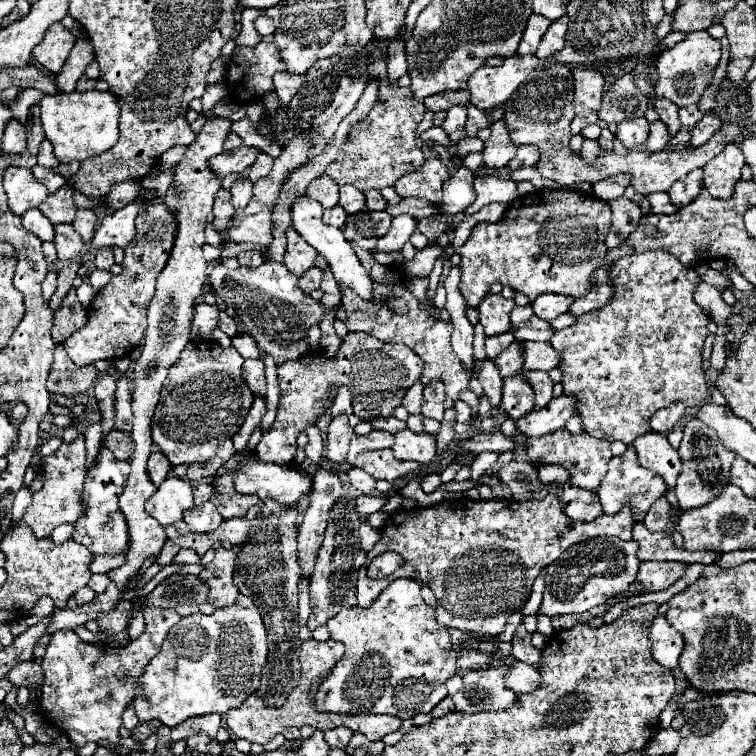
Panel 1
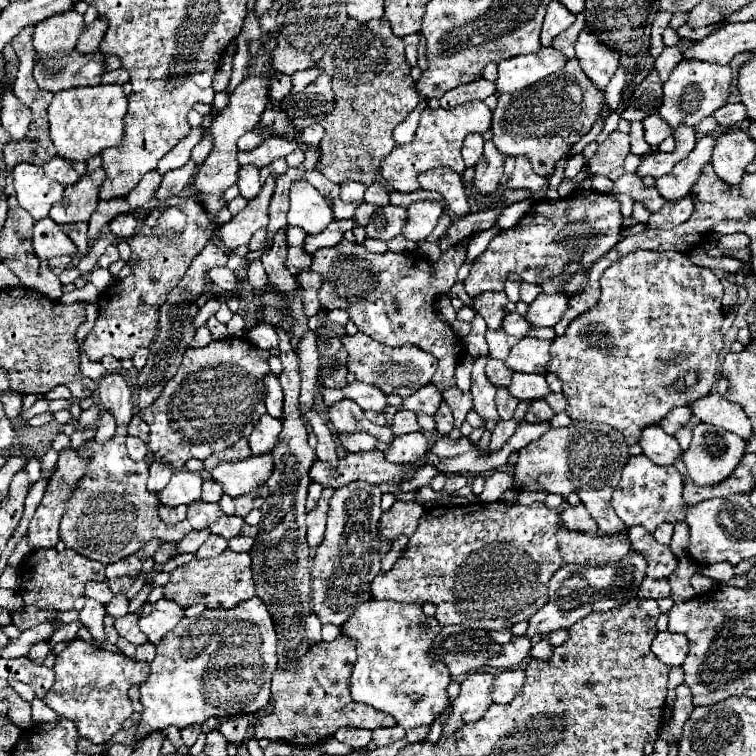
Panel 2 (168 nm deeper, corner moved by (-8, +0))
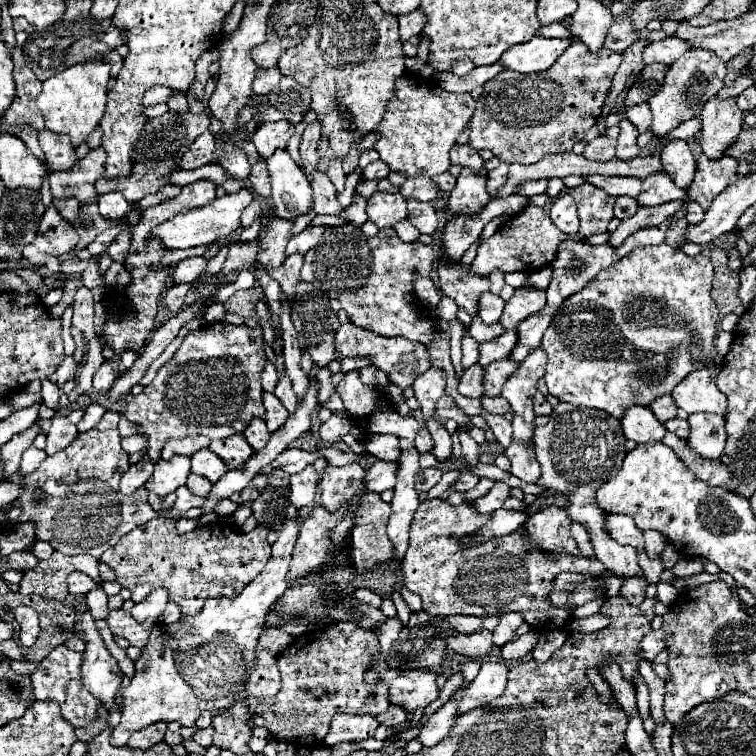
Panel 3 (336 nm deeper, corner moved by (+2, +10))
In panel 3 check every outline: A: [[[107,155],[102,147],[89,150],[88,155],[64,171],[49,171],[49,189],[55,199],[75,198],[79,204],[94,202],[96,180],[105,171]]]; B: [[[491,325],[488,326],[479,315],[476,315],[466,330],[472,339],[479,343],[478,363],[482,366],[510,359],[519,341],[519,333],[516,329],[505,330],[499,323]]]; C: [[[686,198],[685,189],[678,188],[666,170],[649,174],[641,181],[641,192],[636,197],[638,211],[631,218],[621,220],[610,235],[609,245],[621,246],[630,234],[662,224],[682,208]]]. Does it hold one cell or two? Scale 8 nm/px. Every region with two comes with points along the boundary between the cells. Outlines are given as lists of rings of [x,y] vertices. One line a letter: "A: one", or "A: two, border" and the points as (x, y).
A: one
B: two, border (505, 330), (489, 341), (479, 344)
C: two, border (682, 201), (674, 199), (658, 205), (639, 205)

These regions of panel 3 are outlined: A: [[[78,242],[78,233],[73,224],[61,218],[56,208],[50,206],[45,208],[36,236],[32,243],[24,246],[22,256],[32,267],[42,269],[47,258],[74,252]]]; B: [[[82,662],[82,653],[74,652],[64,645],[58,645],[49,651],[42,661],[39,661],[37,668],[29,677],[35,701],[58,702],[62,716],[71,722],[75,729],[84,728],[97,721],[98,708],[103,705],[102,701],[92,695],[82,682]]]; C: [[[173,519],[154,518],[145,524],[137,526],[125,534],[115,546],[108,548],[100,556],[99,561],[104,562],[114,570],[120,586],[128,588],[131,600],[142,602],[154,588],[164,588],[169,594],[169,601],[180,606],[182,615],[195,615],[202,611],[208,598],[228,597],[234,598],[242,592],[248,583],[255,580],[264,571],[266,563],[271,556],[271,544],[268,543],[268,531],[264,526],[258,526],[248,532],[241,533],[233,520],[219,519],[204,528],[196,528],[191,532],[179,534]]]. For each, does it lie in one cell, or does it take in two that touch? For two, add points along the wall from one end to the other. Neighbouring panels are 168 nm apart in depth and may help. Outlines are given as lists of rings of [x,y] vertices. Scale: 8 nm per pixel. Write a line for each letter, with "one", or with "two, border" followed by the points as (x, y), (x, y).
A: one
B: one
C: one

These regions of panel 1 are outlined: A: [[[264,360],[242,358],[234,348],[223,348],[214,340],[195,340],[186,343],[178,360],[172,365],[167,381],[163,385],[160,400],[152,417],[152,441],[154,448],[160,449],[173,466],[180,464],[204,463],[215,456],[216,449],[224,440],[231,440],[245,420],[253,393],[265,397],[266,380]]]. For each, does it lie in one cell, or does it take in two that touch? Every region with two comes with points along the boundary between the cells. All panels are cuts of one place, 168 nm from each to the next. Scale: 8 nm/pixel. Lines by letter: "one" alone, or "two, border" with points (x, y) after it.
A: two, border (245, 360), (241, 365), (241, 377), (252, 393)

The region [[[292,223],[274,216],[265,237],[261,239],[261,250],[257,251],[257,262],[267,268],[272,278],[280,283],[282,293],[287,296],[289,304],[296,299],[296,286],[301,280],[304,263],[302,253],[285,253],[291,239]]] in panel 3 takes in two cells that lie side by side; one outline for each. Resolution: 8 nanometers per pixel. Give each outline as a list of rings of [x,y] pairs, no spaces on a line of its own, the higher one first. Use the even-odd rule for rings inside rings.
[[[274,216],[265,237],[261,239],[261,250],[257,251],[257,262],[260,262],[260,265],[271,269],[282,266],[287,257],[285,251],[291,239],[292,223]]]
[[[293,253],[287,255],[282,266],[276,269],[267,268],[272,278],[280,283],[282,293],[287,296],[289,304],[296,299],[296,286],[301,280],[303,263],[304,255],[302,253]]]

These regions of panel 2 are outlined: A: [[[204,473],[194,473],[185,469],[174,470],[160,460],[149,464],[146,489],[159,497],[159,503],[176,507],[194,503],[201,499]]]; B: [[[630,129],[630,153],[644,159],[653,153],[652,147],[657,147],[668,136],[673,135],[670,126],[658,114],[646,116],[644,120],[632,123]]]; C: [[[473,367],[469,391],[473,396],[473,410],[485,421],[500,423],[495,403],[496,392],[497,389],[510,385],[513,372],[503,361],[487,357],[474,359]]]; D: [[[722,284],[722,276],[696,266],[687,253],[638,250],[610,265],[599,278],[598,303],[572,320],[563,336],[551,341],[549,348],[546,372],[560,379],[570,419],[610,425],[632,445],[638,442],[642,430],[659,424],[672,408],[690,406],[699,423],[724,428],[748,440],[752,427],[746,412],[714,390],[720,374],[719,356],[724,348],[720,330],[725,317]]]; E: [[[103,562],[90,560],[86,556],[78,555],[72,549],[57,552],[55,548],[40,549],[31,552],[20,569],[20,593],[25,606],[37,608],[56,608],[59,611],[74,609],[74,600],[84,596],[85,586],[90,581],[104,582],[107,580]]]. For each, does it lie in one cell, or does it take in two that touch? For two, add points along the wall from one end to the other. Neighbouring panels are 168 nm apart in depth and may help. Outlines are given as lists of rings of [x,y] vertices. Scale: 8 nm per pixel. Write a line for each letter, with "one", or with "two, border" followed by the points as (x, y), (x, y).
A: two, border (174, 470), (167, 483), (158, 495)
B: two, border (642, 121), (644, 139), (652, 146)
C: two, border (488, 358), (483, 367), (483, 372), (489, 383), (496, 389)
D: two, border (713, 390), (694, 399), (689, 405)
E: one

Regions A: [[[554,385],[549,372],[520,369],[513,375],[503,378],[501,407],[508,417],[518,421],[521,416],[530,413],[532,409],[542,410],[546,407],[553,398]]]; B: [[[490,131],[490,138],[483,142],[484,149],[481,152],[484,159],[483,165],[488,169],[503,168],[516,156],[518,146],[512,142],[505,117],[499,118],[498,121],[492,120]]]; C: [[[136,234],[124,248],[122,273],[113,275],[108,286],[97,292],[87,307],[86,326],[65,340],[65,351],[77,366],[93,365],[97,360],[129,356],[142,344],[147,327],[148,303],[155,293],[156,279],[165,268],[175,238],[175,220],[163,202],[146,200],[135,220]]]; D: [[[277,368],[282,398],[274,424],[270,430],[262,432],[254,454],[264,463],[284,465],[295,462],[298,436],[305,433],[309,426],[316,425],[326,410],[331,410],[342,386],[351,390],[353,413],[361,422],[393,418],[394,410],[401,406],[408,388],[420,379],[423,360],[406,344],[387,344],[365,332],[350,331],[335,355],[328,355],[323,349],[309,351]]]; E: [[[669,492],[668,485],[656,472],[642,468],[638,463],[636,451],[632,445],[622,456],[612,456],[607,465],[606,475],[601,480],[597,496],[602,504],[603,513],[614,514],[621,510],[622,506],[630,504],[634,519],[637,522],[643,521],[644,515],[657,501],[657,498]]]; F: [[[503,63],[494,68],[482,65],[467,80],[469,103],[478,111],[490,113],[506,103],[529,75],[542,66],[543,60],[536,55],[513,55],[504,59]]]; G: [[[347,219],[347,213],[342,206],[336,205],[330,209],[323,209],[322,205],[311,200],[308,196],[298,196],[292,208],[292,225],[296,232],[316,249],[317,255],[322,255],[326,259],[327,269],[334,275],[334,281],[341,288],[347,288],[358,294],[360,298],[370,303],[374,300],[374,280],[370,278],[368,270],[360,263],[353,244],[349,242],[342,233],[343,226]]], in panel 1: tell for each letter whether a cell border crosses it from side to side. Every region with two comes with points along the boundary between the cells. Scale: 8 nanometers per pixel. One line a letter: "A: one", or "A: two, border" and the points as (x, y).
A: two, border (525, 371), (524, 375), (534, 392), (535, 408)
B: one
C: one
D: one
E: one
F: one
G: two, border (323, 209), (322, 219), (326, 223), (341, 229)

